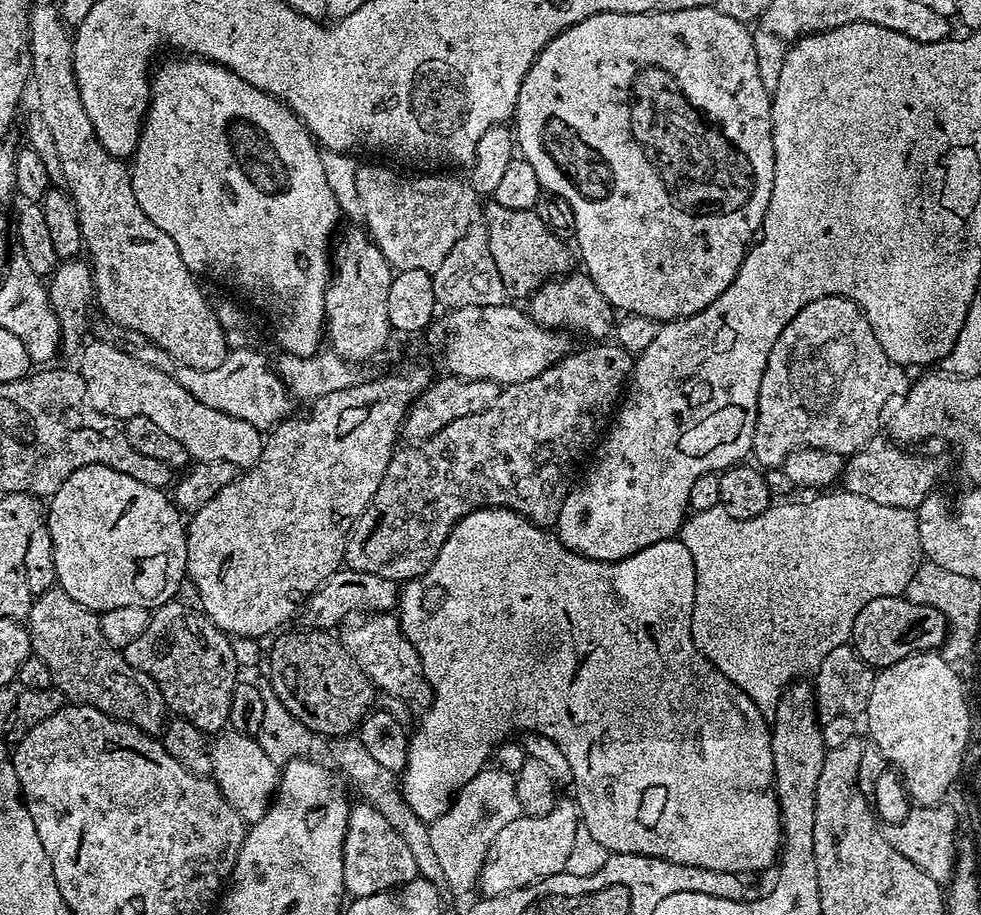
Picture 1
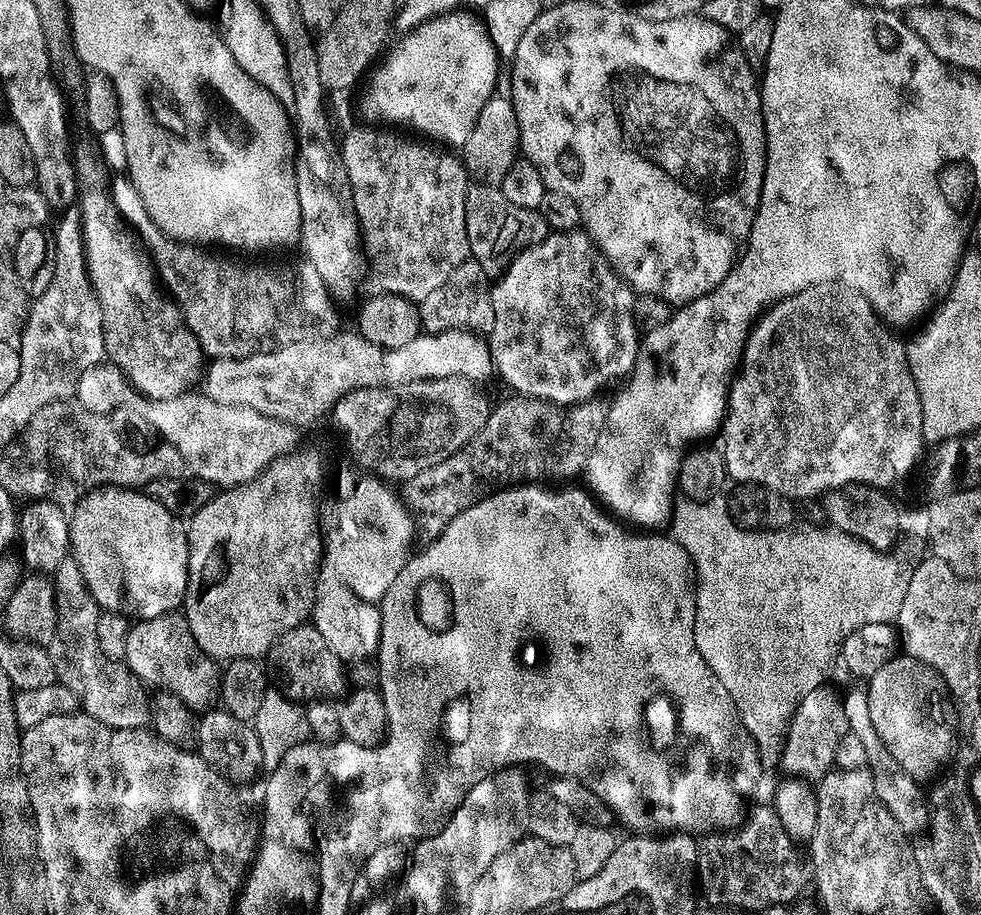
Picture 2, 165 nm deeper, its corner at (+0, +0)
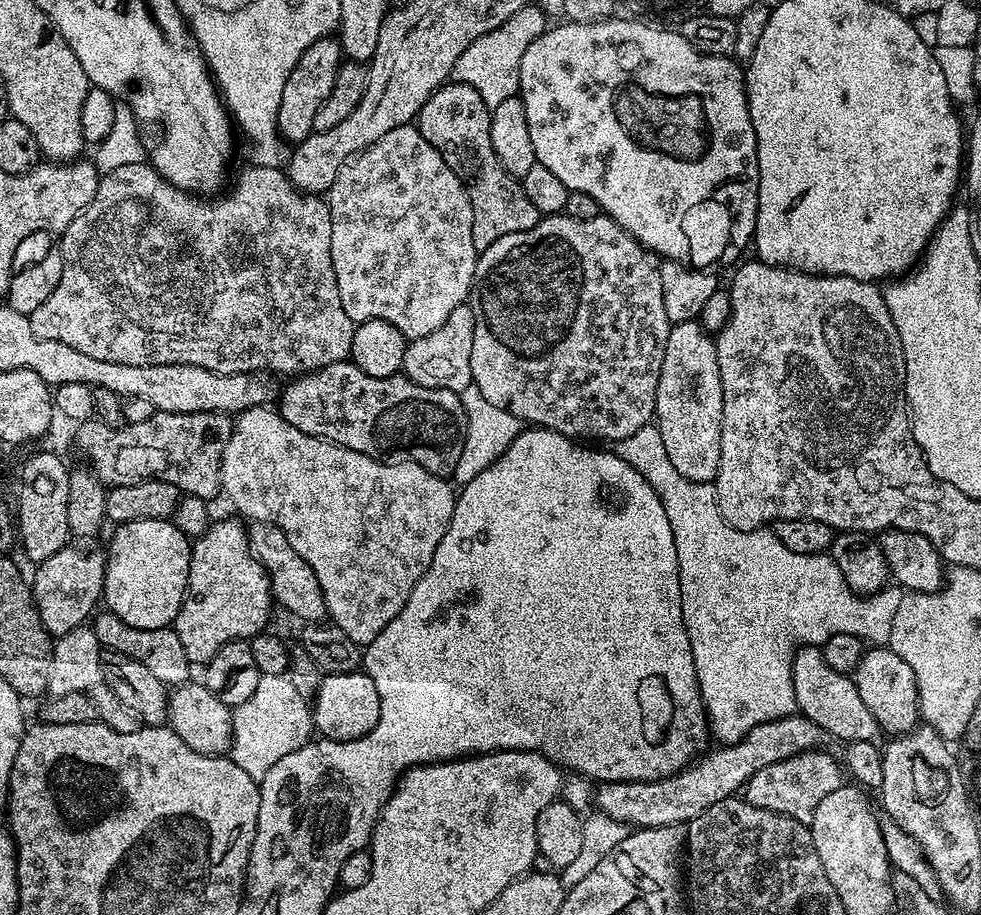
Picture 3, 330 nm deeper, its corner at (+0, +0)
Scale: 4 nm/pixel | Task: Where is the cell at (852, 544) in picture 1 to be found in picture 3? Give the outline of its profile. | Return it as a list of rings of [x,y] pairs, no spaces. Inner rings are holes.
[[[722,514],[716,516],[716,524],[712,524],[712,532],[716,532],[716,540],[712,544],[684,544],[678,554],[678,570],[680,571],[680,597],[682,598],[682,618],[686,626],[686,634],[690,638],[690,650],[694,658],[694,670],[700,687],[700,697],[704,699],[704,710],[708,717],[710,732],[716,736],[721,745],[736,744],[747,732],[752,732],[760,724],[769,724],[771,720],[786,718],[797,711],[796,698],[794,696],[794,678],[792,677],[792,659],[796,656],[797,648],[805,644],[823,646],[834,634],[850,634],[858,636],[861,640],[872,646],[887,645],[890,638],[890,630],[894,627],[894,614],[898,610],[898,602],[902,602],[904,592],[896,586],[885,586],[880,592],[872,596],[860,596],[852,591],[852,587],[842,578],[842,570],[838,570],[835,560],[828,554],[817,554],[814,556],[803,556],[794,554],[776,537],[772,530],[753,530],[743,532],[726,522]]]

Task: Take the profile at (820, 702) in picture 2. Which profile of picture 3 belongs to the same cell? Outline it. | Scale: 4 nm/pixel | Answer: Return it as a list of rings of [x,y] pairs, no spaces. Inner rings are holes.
[[[828,750],[799,752],[797,756],[774,762],[753,774],[746,785],[746,799],[759,808],[808,822],[811,821],[818,802],[842,787],[840,772],[842,776],[841,761],[837,757],[835,760]]]

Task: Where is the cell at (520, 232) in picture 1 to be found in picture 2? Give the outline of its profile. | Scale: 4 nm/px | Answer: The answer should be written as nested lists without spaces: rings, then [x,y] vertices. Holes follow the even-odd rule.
[[[479,182],[473,183],[466,194],[466,230],[471,259],[477,260],[489,278],[503,276],[522,249],[550,235],[548,224],[539,211],[514,206],[514,202],[506,202],[499,187]]]

